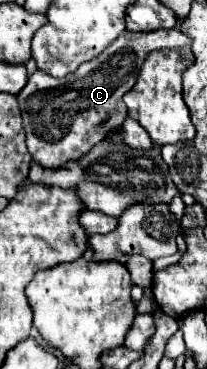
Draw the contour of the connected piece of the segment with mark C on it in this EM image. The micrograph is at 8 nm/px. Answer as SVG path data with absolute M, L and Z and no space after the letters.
M181 29L151 31L145 35L125 31L97 55L97 59L83 63L65 79L53 79L43 71L35 71L25 85L25 91L17 95L33 161L57 169L61 163L81 159L93 145L121 129L121 123L127 117L123 95L133 89L145 57L155 49L177 49L185 45L191 45L191 39L181 33Z

